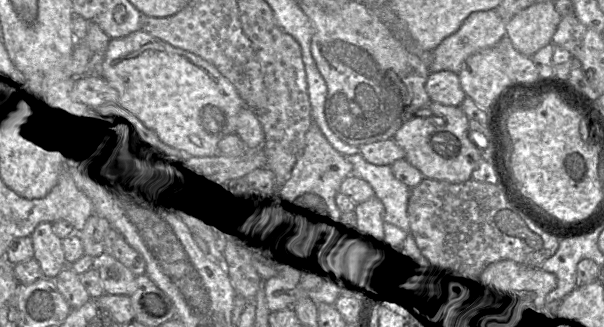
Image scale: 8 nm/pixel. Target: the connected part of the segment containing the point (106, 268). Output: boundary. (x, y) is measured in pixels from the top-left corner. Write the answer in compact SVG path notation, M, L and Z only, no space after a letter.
M103 252L93 260L92 268L97 270L106 294L131 296L136 290L136 278L126 266Z

